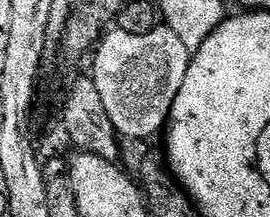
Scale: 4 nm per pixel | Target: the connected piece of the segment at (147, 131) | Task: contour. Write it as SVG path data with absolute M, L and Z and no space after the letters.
M117 28L111 30L111 34L109 31L97 43L92 54L92 77L108 120L123 139L161 135L170 121L172 104L188 76L192 51L184 48L176 32L165 28L148 32L148 36L132 36Z

